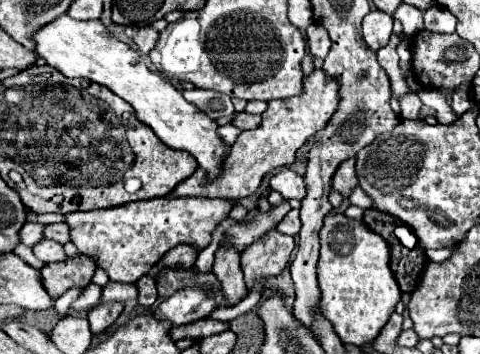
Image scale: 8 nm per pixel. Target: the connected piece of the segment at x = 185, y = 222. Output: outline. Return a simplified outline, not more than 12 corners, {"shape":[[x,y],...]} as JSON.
{"shape":[[148,199],[66,213],[110,281],[204,249],[232,201]]}

